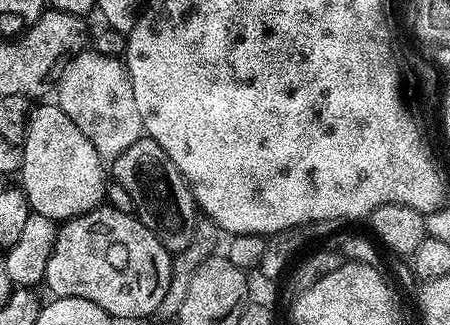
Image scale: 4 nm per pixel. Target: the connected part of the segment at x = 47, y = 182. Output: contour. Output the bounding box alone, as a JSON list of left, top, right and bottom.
[19,103,107,223]

